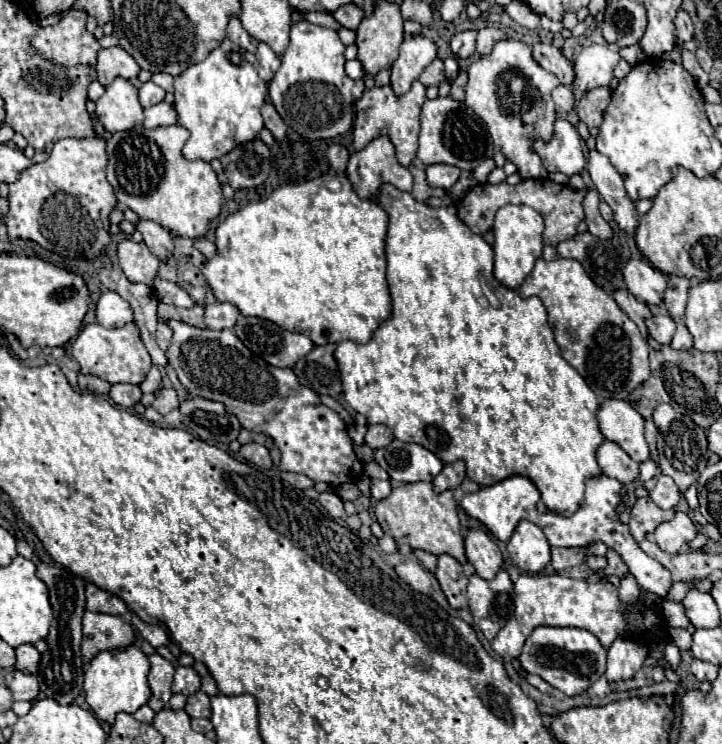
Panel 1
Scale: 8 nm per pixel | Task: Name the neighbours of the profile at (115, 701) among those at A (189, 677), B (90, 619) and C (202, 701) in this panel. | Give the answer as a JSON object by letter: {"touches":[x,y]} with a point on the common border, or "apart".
{"A":"apart","B":{"touches":[109,649]},"C":"apart"}

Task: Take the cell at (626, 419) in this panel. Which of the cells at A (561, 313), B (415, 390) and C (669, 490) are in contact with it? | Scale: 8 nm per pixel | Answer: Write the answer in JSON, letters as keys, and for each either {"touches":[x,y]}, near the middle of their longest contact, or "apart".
{"A":{"touches":[613,398]},"B":{"touches":[597,421]},"C":"apart"}

